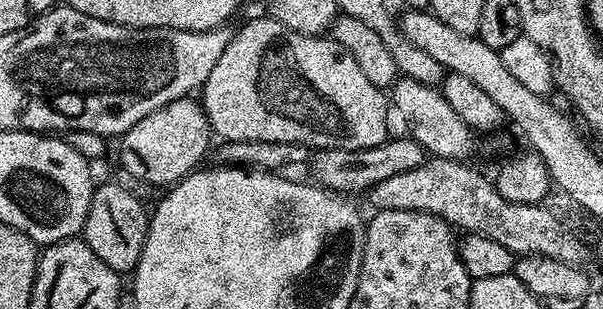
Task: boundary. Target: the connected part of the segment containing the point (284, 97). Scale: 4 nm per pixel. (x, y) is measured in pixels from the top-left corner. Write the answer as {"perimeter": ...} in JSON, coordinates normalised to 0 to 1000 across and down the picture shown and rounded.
{"perimeter":[[[433,55],[421,58],[416,71],[405,74],[395,100],[391,94],[386,100],[378,155],[371,155],[365,194],[358,194],[358,220],[352,220],[345,259],[332,285],[335,359],[345,375],[348,417],[360,443],[363,434],[375,460],[483,460],[484,466],[504,466],[522,489],[624,479],[648,443],[647,369],[650,382],[650,356],[643,340],[642,307],[640,317],[633,307],[638,304],[635,282],[617,272],[617,259],[610,259],[610,246],[604,246],[604,233],[597,233],[590,194],[584,194],[584,168],[577,168],[577,155],[570,155],[570,142],[564,142],[551,117],[499,110],[471,78],[464,78],[451,55]]]}

